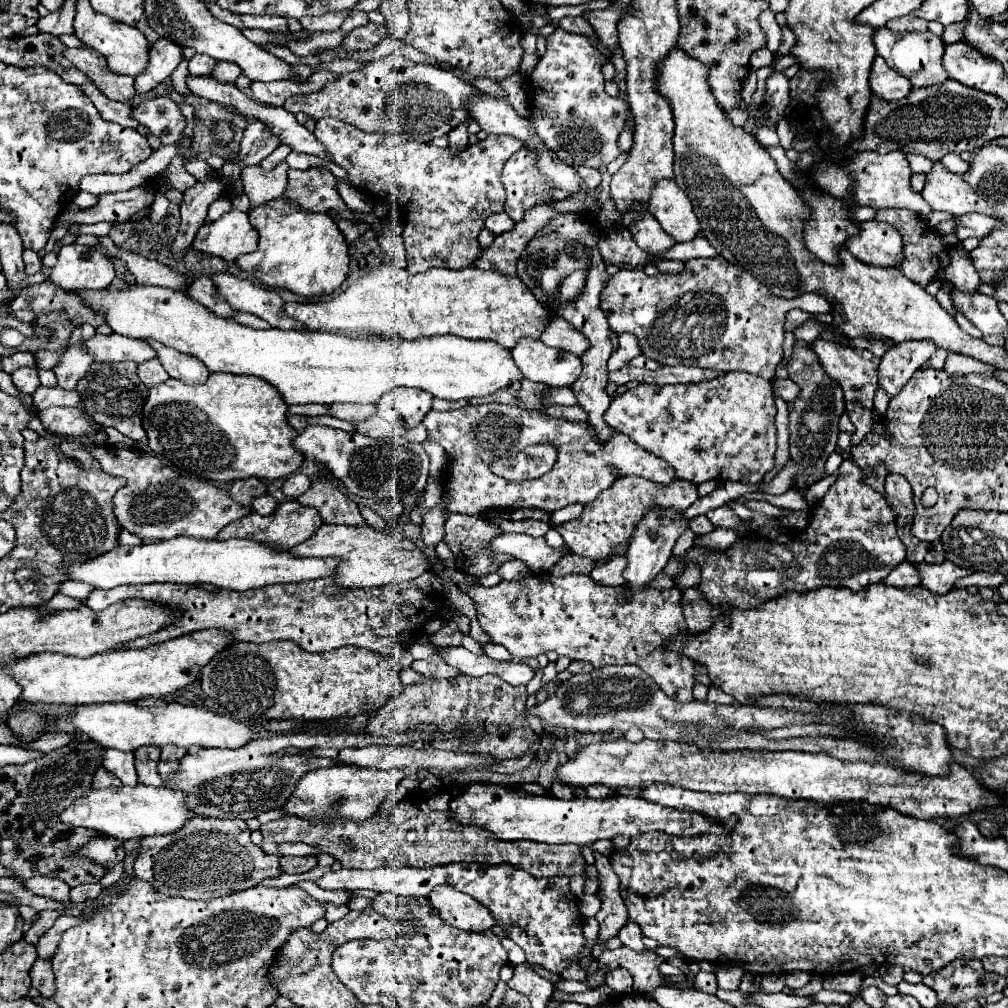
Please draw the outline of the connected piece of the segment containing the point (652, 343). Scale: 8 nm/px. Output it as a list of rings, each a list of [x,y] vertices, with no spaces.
[[[724,257],[692,259],[688,271],[680,275],[648,277],[642,269],[624,267],[608,279],[604,293],[600,293],[600,309],[604,309],[610,329],[620,333],[632,333],[638,339],[640,351],[646,357],[662,365],[694,365],[718,371],[746,371],[764,379],[772,379],[778,363],[782,361],[784,321],[786,313],[794,307],[812,309],[812,313],[828,313],[830,305],[818,293],[804,293],[794,299],[776,297],[766,285],[756,281],[746,269],[728,263]]]

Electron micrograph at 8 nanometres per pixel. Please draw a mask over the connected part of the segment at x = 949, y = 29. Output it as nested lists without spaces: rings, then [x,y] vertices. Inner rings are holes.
[[[966,19],[960,23],[954,23],[946,26],[942,35],[942,40],[945,44],[952,44],[962,40]]]

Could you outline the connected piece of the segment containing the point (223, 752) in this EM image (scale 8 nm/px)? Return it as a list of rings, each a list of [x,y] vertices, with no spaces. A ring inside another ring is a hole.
[[[288,733],[288,735],[274,735],[274,737],[264,737],[264,739],[256,739],[244,747],[238,747],[238,749],[202,749],[202,753],[198,755],[186,755],[182,761],[180,761],[180,769],[176,771],[176,777],[168,777],[168,781],[164,781],[164,787],[166,789],[180,789],[182,793],[186,793],[186,801],[188,801],[188,809],[196,809],[196,815],[202,815],[202,817],[218,817],[218,819],[242,819],[242,821],[248,821],[252,817],[258,817],[260,813],[264,811],[270,811],[270,809],[278,809],[280,805],[284,805],[284,801],[290,797],[296,781],[306,773],[306,771],[312,771],[312,769],[318,769],[322,767],[330,767],[330,765],[344,765],[349,763],[342,763],[342,761],[332,761],[332,759],[320,759],[320,757],[306,757],[306,755],[282,755],[282,757],[276,757],[274,753],[278,753],[280,749],[286,749],[286,747],[296,747],[296,749],[314,749],[314,747],[366,747],[376,743],[370,735],[364,735],[364,733],[358,733],[358,735],[352,735],[352,733],[343,733],[336,735],[306,735],[306,733]]]

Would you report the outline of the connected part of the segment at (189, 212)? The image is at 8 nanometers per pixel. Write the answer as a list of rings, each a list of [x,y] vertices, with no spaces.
[[[206,179],[206,181],[198,181],[194,187],[184,191],[184,199],[180,203],[182,223],[178,237],[172,243],[172,251],[176,259],[180,259],[188,249],[188,245],[192,245],[196,231],[206,221],[206,211],[210,203],[214,203],[220,197],[220,193],[226,191],[226,187],[228,183],[224,179]]]

